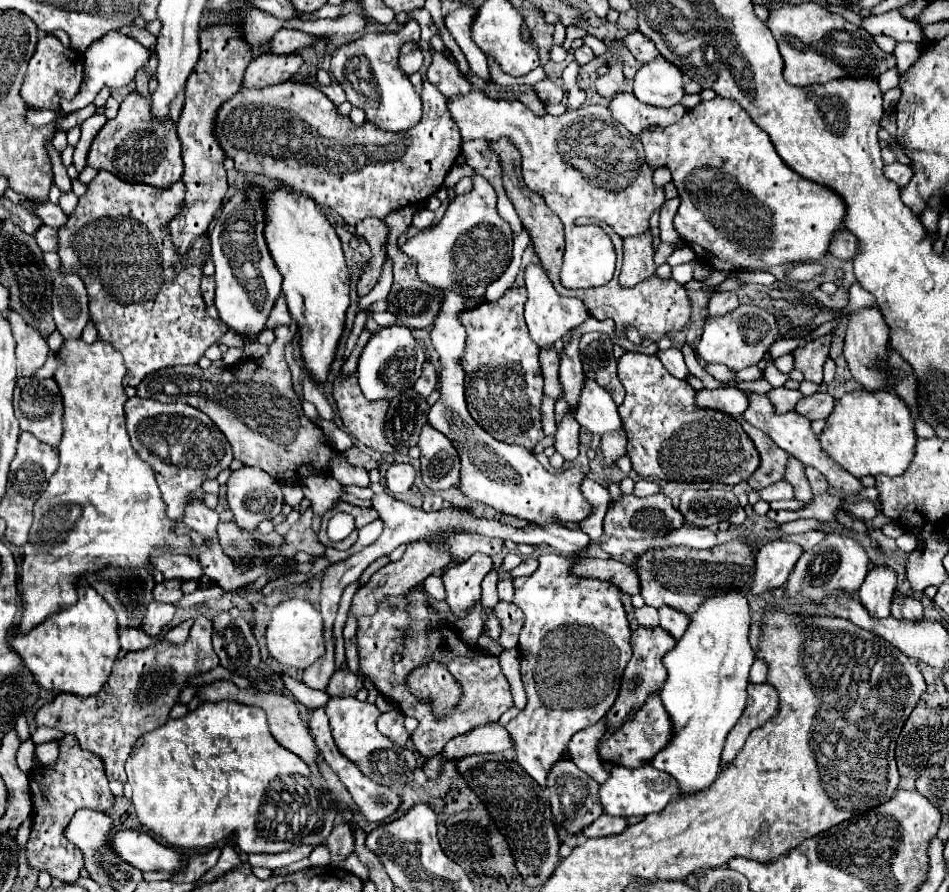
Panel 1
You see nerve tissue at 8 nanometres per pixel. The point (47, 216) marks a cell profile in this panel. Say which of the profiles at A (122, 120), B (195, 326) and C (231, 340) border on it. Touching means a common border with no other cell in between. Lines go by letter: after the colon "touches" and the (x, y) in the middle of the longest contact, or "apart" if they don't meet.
A: apart
B: touches (65, 222)
C: apart

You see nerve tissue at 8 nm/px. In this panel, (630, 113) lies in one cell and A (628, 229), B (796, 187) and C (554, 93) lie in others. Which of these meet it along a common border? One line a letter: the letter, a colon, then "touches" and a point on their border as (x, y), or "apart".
A: touches (620, 123)
B: touches (662, 126)
C: apart

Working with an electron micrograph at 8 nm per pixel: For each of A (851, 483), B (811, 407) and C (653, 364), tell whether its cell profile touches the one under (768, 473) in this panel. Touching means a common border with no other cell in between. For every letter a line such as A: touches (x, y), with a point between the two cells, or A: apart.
A: touches (766, 435)
B: apart
C: touches (755, 448)

